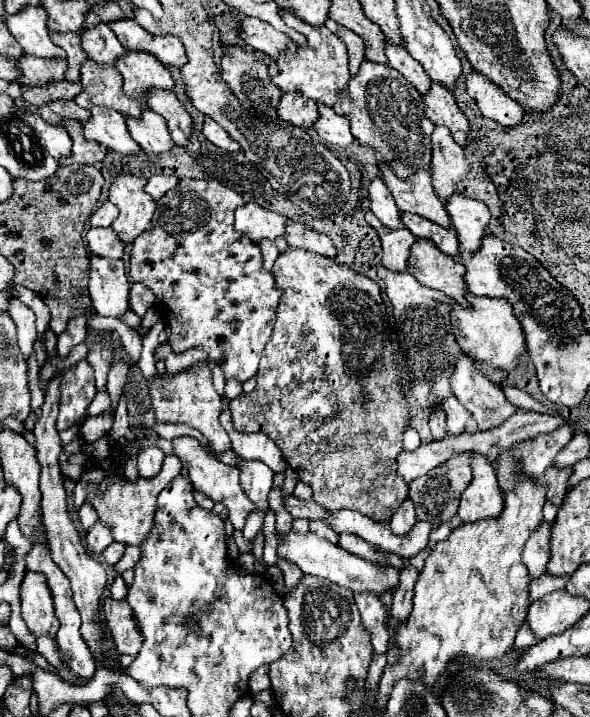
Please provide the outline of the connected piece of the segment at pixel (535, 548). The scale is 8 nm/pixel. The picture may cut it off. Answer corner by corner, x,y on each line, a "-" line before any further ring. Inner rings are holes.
544,522
532,534
532,538
526,542
522,558
524,558
524,564
528,566
532,578
546,574
546,566
550,560
550,526
548,526
548,522

